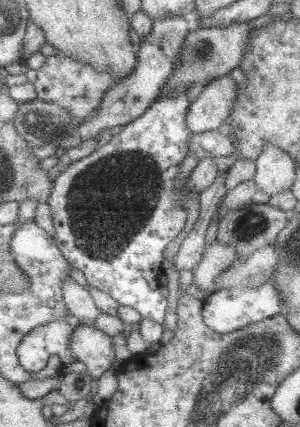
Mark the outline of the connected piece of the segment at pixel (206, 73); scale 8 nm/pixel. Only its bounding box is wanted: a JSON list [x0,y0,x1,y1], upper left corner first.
[161,22,256,95]

